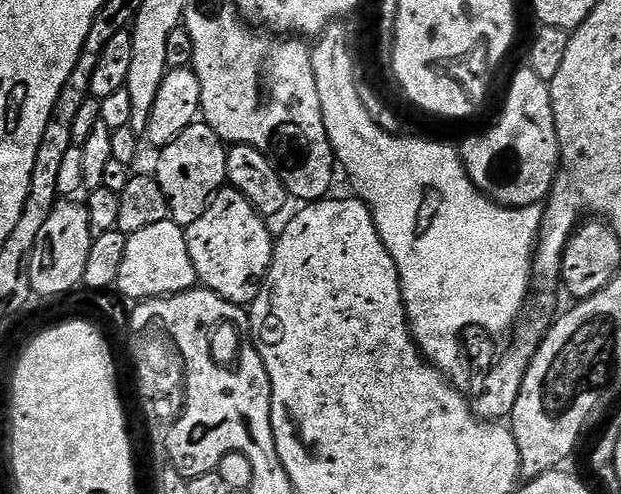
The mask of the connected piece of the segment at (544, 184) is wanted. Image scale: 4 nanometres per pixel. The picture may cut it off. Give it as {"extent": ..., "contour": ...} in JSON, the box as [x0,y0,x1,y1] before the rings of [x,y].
{"extent":[460,68,558,206],"contour":[[[528,68],[516,71],[510,82],[510,91],[506,94],[506,107],[498,123],[483,134],[474,134],[464,139],[460,153],[472,184],[492,201],[502,206],[535,206],[545,203],[550,197],[554,177],[558,174],[558,137],[548,83],[540,80],[540,76]]]}

